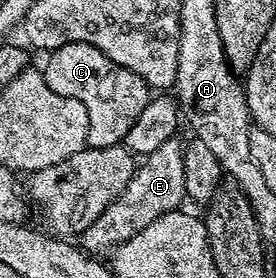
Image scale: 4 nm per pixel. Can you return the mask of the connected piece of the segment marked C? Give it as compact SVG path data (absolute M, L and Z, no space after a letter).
M68 43L59 49L48 52L49 59L43 66L47 85L63 97L78 99L89 114L90 147L116 147L124 144L127 129L135 125L143 106L141 78L126 67L113 63L99 49L86 43Z

